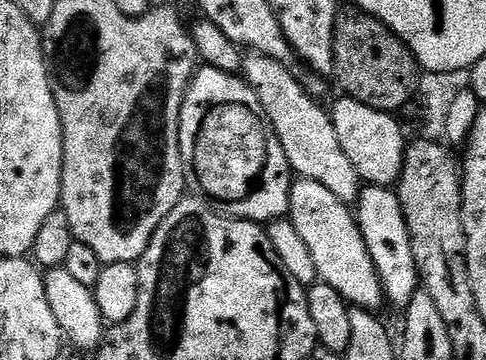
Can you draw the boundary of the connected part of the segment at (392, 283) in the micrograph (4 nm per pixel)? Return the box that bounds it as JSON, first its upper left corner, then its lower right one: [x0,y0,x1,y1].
[356,185,420,306]

